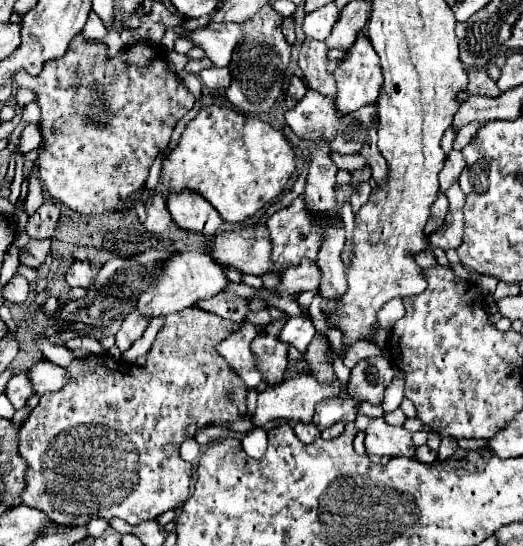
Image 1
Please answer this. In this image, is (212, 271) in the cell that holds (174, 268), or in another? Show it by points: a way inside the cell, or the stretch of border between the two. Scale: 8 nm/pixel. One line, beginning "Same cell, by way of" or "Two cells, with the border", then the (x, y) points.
Same cell, by way of (190, 282)

